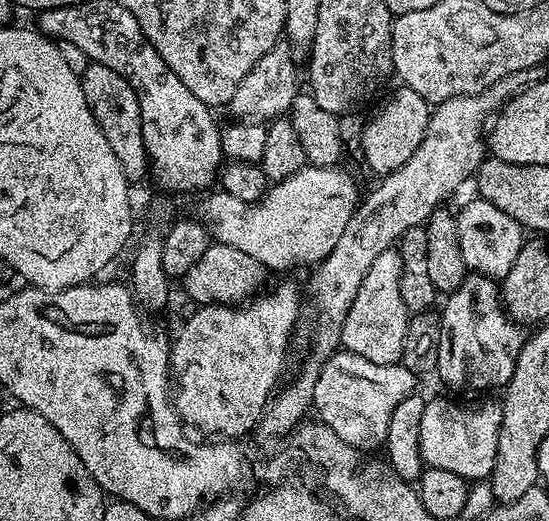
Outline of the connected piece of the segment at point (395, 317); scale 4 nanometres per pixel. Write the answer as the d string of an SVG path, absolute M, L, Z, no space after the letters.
M392 249L381 253L369 265L369 273L365 273L365 281L361 281L357 297L353 297L353 305L343 322L342 350L357 353L357 357L365 357L373 365L398 363L403 357L408 318L407 306L401 299L401 257L398 250Z

